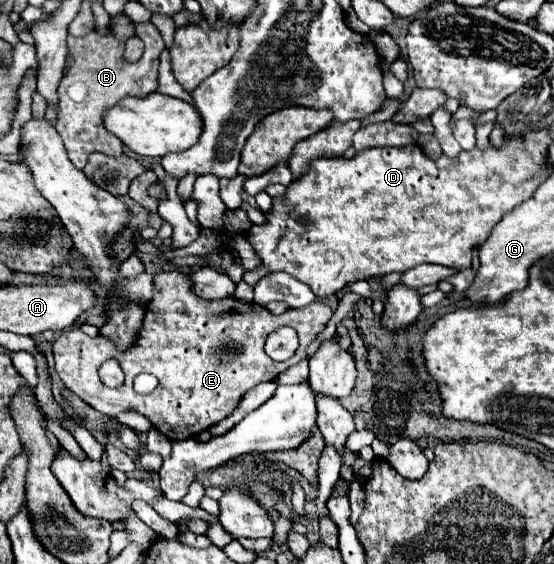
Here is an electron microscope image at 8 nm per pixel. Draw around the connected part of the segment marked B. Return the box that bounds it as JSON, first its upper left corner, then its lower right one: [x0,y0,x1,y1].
[55,22,165,170]

